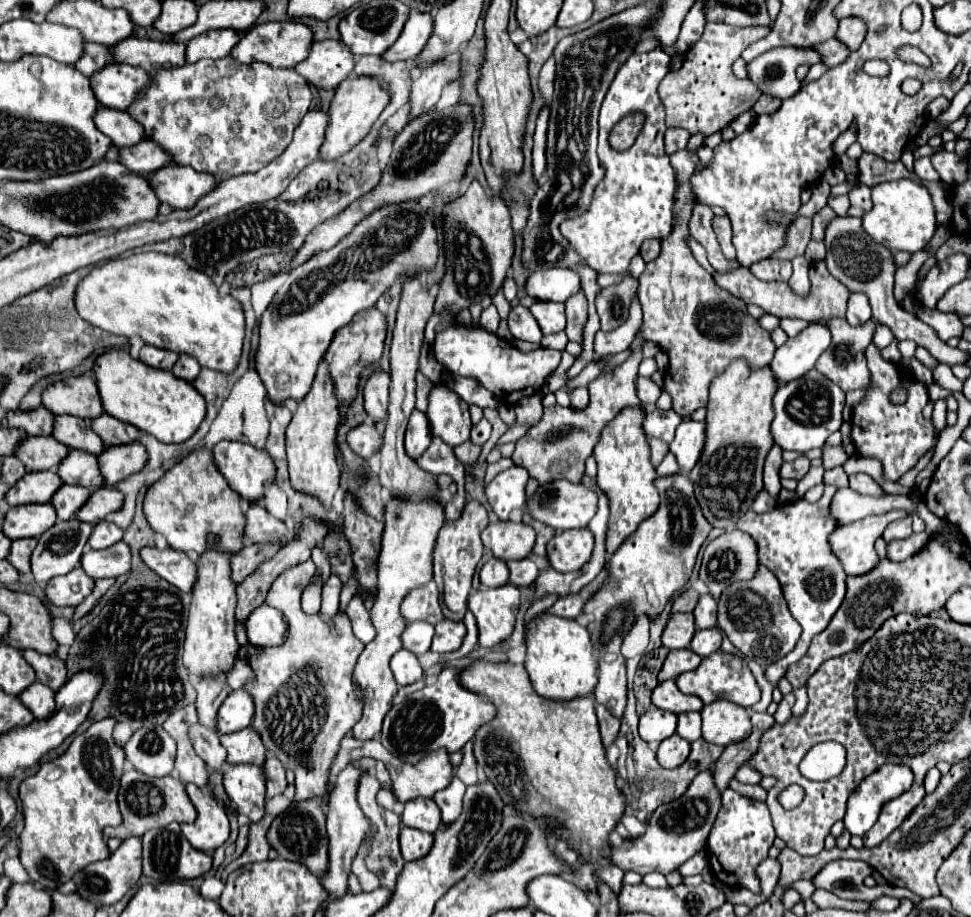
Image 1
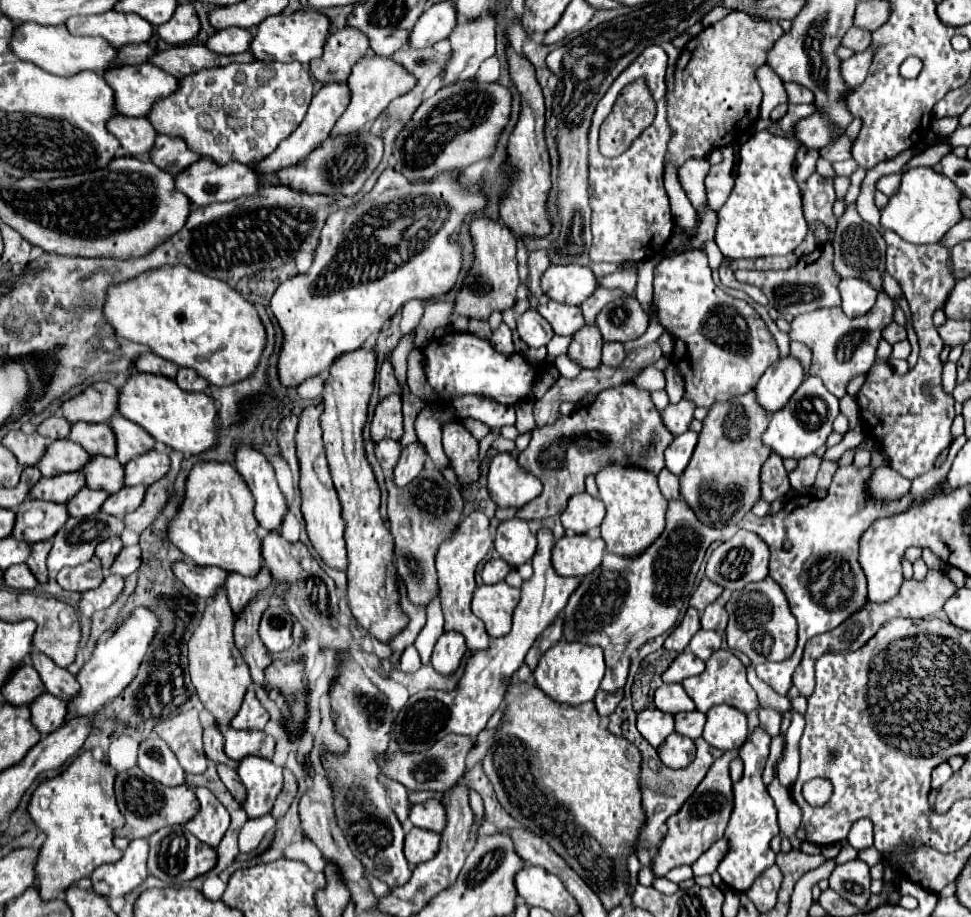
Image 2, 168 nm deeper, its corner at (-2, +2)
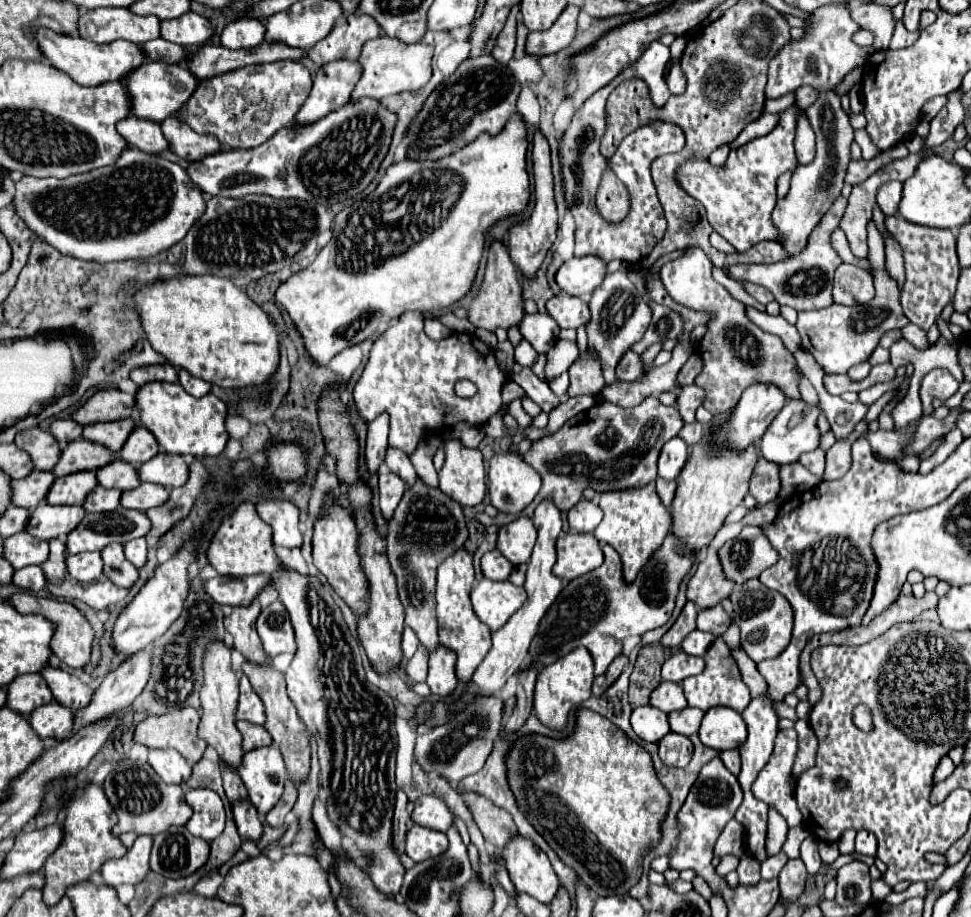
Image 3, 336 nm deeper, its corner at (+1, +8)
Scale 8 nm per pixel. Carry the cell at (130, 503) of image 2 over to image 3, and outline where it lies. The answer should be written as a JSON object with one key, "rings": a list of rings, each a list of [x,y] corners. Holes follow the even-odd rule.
{"rings":[[[141,483],[137,489],[123,491],[121,505],[129,509],[137,509],[137,511],[147,511],[151,507],[165,503],[167,497],[169,497],[169,489],[155,483]]]}

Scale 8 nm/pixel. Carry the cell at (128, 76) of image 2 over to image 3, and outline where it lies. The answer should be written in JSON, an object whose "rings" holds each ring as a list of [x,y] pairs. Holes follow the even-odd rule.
{"rings":[[[145,61],[145,65],[141,65],[141,69],[137,69],[137,73],[129,73],[129,77],[125,77],[123,83],[129,89],[131,113],[135,117],[143,117],[143,119],[159,121],[159,123],[165,117],[179,111],[181,105],[191,97],[191,93],[197,87],[197,81],[187,67],[165,65],[163,61]]]}

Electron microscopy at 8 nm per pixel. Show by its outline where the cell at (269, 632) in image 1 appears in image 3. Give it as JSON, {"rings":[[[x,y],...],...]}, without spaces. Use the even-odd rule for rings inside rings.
{"rings":[[[281,601],[267,605],[257,619],[257,633],[261,637],[265,653],[271,657],[279,653],[295,653],[295,635],[289,621],[289,613]]]}

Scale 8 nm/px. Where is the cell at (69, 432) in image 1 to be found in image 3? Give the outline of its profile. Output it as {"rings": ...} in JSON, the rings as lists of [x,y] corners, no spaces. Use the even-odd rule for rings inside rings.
{"rings":[[[121,419],[121,421],[111,421],[111,423],[93,423],[83,427],[83,437],[87,441],[97,441],[99,445],[105,445],[107,449],[113,449],[117,453],[133,427],[139,425],[135,419]]]}

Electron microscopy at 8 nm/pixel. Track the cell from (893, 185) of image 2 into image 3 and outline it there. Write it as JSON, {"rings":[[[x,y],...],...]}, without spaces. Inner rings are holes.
{"rings":[[[887,181],[877,191],[877,203],[885,215],[895,215],[899,199],[901,199],[901,183],[899,181]]]}

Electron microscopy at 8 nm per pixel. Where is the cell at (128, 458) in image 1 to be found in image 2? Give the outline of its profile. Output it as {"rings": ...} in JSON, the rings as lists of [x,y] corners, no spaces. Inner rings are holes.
{"rings":[[[150,451],[148,455],[140,455],[140,459],[128,463],[124,471],[126,471],[126,481],[124,481],[126,485],[138,485],[138,483],[152,485],[168,475],[170,457]]]}

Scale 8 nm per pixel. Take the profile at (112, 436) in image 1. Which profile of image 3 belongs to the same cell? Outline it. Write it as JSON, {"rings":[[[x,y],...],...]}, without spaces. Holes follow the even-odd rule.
{"rings":[[[137,425],[137,429],[129,435],[129,439],[125,441],[123,449],[119,451],[121,459],[133,465],[145,463],[151,457],[155,457],[159,453],[159,445],[157,439],[153,437],[153,433],[149,433],[145,427]]]}

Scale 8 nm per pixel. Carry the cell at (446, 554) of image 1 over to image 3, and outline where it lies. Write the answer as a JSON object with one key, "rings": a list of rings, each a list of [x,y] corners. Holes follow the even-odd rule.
{"rings":[[[463,547],[455,551],[451,557],[447,557],[439,567],[437,567],[437,617],[439,617],[439,641],[441,645],[447,645],[457,653],[457,677],[461,681],[469,681],[477,665],[483,661],[487,651],[491,649],[491,631],[485,623],[481,623],[475,613],[471,603],[469,603],[469,593],[473,589],[475,582],[475,572],[471,565],[471,553]]]}

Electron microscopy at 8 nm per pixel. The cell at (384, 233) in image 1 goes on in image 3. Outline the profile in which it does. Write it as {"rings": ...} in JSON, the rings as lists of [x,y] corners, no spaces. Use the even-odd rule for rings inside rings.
{"rings":[[[515,113],[499,135],[491,137],[483,133],[471,145],[465,145],[465,149],[459,149],[439,161],[393,163],[369,197],[335,215],[335,237],[319,251],[317,259],[307,269],[291,275],[275,293],[275,303],[289,313],[293,325],[303,337],[305,351],[315,365],[323,367],[345,347],[371,337],[383,319],[387,323],[405,311],[423,313],[451,307],[469,291],[483,251],[483,233],[497,219],[521,213],[529,201],[525,133],[525,123]],[[401,187],[405,187],[397,205],[397,217],[401,219],[393,223],[385,219],[381,201],[395,199]]]}

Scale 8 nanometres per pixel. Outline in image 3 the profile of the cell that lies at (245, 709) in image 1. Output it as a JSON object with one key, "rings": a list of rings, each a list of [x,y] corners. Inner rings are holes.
{"rings":[[[241,677],[241,695],[239,695],[239,707],[237,707],[237,719],[251,721],[255,725],[265,723],[265,709],[261,705],[259,695],[253,691],[249,679]]]}

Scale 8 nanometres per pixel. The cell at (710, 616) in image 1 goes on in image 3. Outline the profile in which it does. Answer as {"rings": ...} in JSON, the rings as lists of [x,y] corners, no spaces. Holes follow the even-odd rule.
{"rings":[[[721,605],[699,611],[699,617],[697,617],[697,629],[699,631],[709,631],[713,635],[723,635],[729,625],[731,625],[731,617],[727,615],[727,611]]]}

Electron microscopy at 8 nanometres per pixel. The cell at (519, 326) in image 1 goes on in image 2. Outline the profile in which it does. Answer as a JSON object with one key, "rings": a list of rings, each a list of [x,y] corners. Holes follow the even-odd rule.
{"rings":[[[530,309],[518,317],[518,333],[528,347],[536,347],[536,349],[546,347],[548,341],[554,337],[552,327],[536,309]]]}

